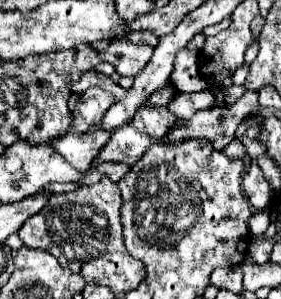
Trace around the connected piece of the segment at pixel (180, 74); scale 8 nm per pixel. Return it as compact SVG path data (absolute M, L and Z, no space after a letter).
M184 47L176 55L172 77L170 77L180 93L194 93L194 91L208 89L206 85L200 85L198 69L199 55Z

